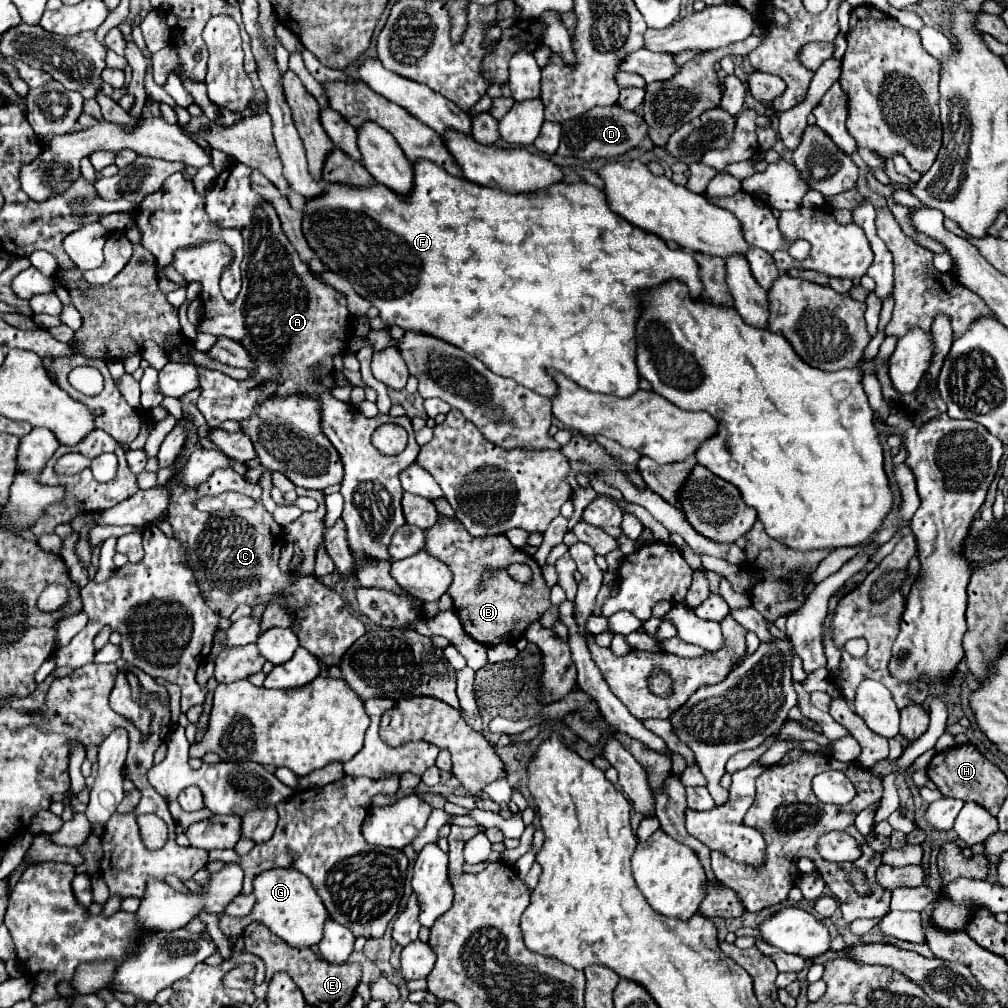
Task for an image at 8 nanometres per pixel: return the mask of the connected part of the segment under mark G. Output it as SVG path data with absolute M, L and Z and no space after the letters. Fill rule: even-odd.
M271 869L267 873L261 873L255 877L255 891L253 891L257 903L251 915L247 917L219 917L219 929L227 937L239 937L243 929L259 921L265 927L269 927L277 937L281 937L291 947L315 947L323 939L323 925L329 919L329 913L321 901L321 897L315 893L311 881L297 873L295 869Z

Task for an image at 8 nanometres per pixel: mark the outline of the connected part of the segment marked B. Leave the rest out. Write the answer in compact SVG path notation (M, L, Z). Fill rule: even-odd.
M439 517L439 521L425 531L425 539L427 539L427 547L425 551L431 553L433 557L437 557L439 561L443 561L451 573L453 573L453 583L449 587L449 595L453 597L455 601L455 609L457 609L457 615L461 619L461 625L465 629L465 633L469 637L473 637L475 641L479 641L481 645L485 647L493 647L493 645L499 645L499 643L509 643L509 645L515 645L519 641L519 637L525 633L525 629L533 623L533 621L539 621L539 617L551 607L551 601L549 601L549 587L545 585L543 581L543 575L541 575L541 569L537 567L535 559L531 555L525 555L521 549L515 549L509 539L505 535L493 535L493 537L471 537L467 533L467 529L463 529L463 525L459 521L453 521L453 519L447 519L447 517ZM511 563L525 563L531 567L531 573L533 573L533 579L529 583L517 583L513 581L511 577L507 577L507 573L503 571L505 567L509 567ZM483 569L499 569L499 575L497 579L489 579L487 581L487 589L479 589L479 573Z

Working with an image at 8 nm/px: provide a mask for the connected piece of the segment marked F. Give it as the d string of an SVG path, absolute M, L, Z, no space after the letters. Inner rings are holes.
M417 161L413 169L415 169L415 189L407 199L399 195L395 197L395 193L391 193L391 189L383 185L375 185L367 189L349 189L349 185L325 185L327 193L323 197L309 199L303 213L303 233L311 249L333 273L343 275L361 297L371 299L371 303L381 311L381 319L387 323L387 329L391 323L395 323L403 329L413 329L413 331L439 337L451 345L457 345L465 353L477 357L493 373L509 377L543 397L555 397L557 393L557 385L549 377L547 369L565 373L577 385L593 393L629 397L631 393L639 391L639 371L635 363L635 355L637 355L635 323L641 317L641 297L639 297L641 291L651 291L653 287L659 287L667 281L681 281L689 287L689 295L693 299L703 297L703 283L697 271L699 265L693 261L691 253L681 249L671 251L661 237L655 237L643 229L635 229L635 225L631 225L629 221L623 221L623 217L613 213L611 207L607 205L605 193L585 181L571 183L571 185L555 183L547 191L537 191L529 195L523 195L523 193L511 195L501 189L491 189L491 187L471 183L467 179L453 177L431 161Z

